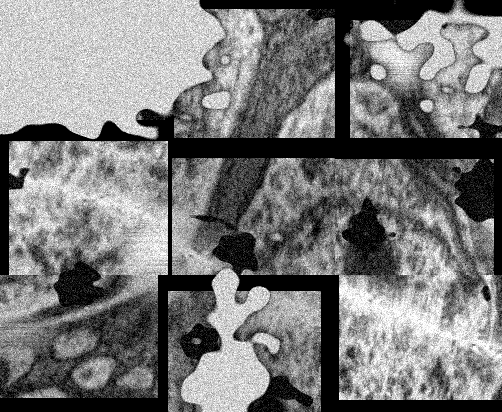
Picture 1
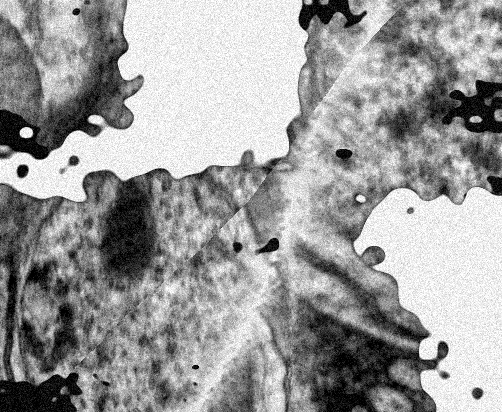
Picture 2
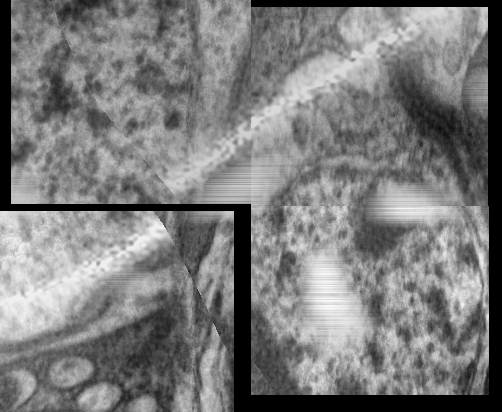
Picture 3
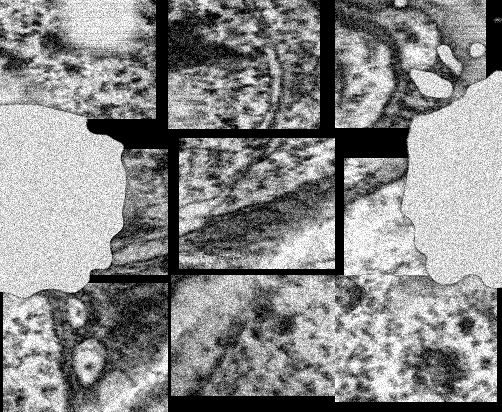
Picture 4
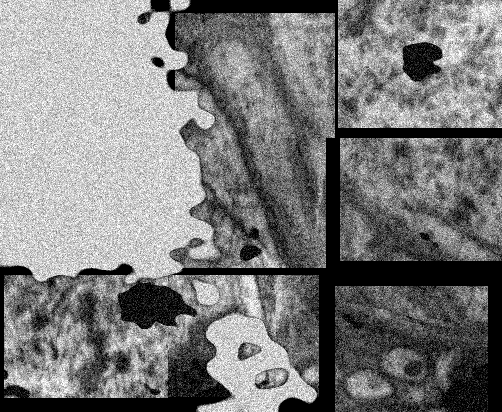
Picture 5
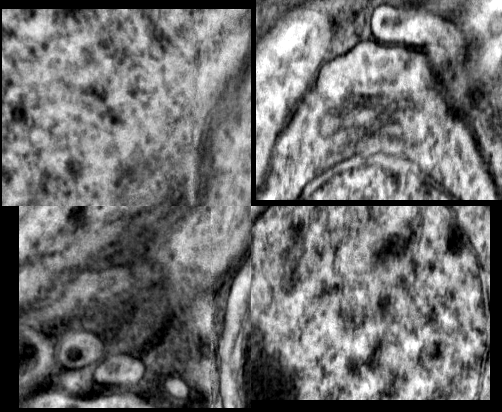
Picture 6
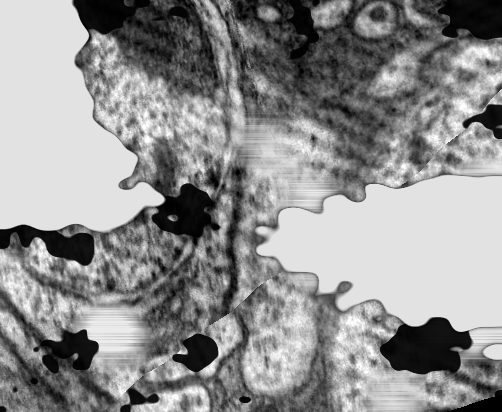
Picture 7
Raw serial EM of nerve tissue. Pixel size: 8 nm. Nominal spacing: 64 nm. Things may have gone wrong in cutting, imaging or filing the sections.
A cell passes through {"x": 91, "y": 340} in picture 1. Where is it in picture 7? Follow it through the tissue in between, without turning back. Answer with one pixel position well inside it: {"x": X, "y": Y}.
{"x": 377, "y": 19}

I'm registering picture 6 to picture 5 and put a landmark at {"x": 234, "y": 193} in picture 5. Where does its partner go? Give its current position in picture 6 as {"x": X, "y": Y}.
{"x": 280, "y": 192}

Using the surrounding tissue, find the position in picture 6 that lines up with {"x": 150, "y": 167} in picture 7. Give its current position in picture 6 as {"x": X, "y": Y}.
{"x": 306, "y": 270}

